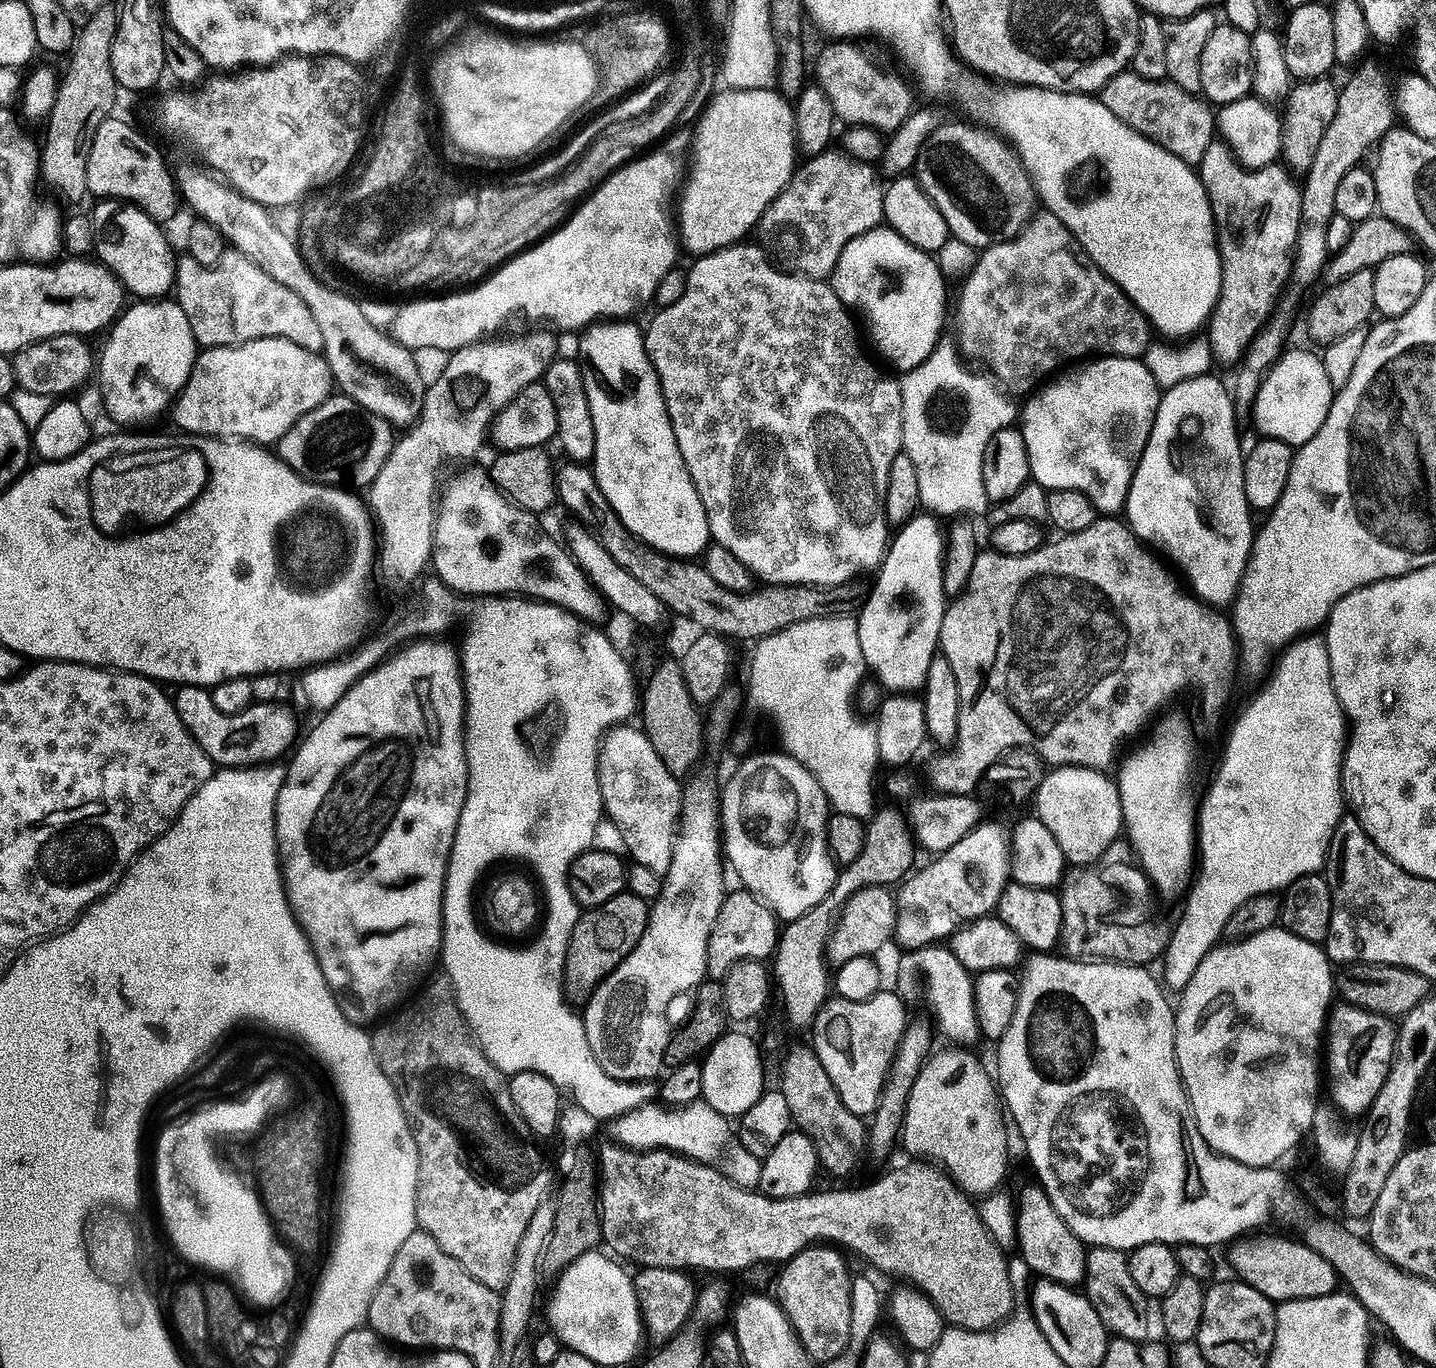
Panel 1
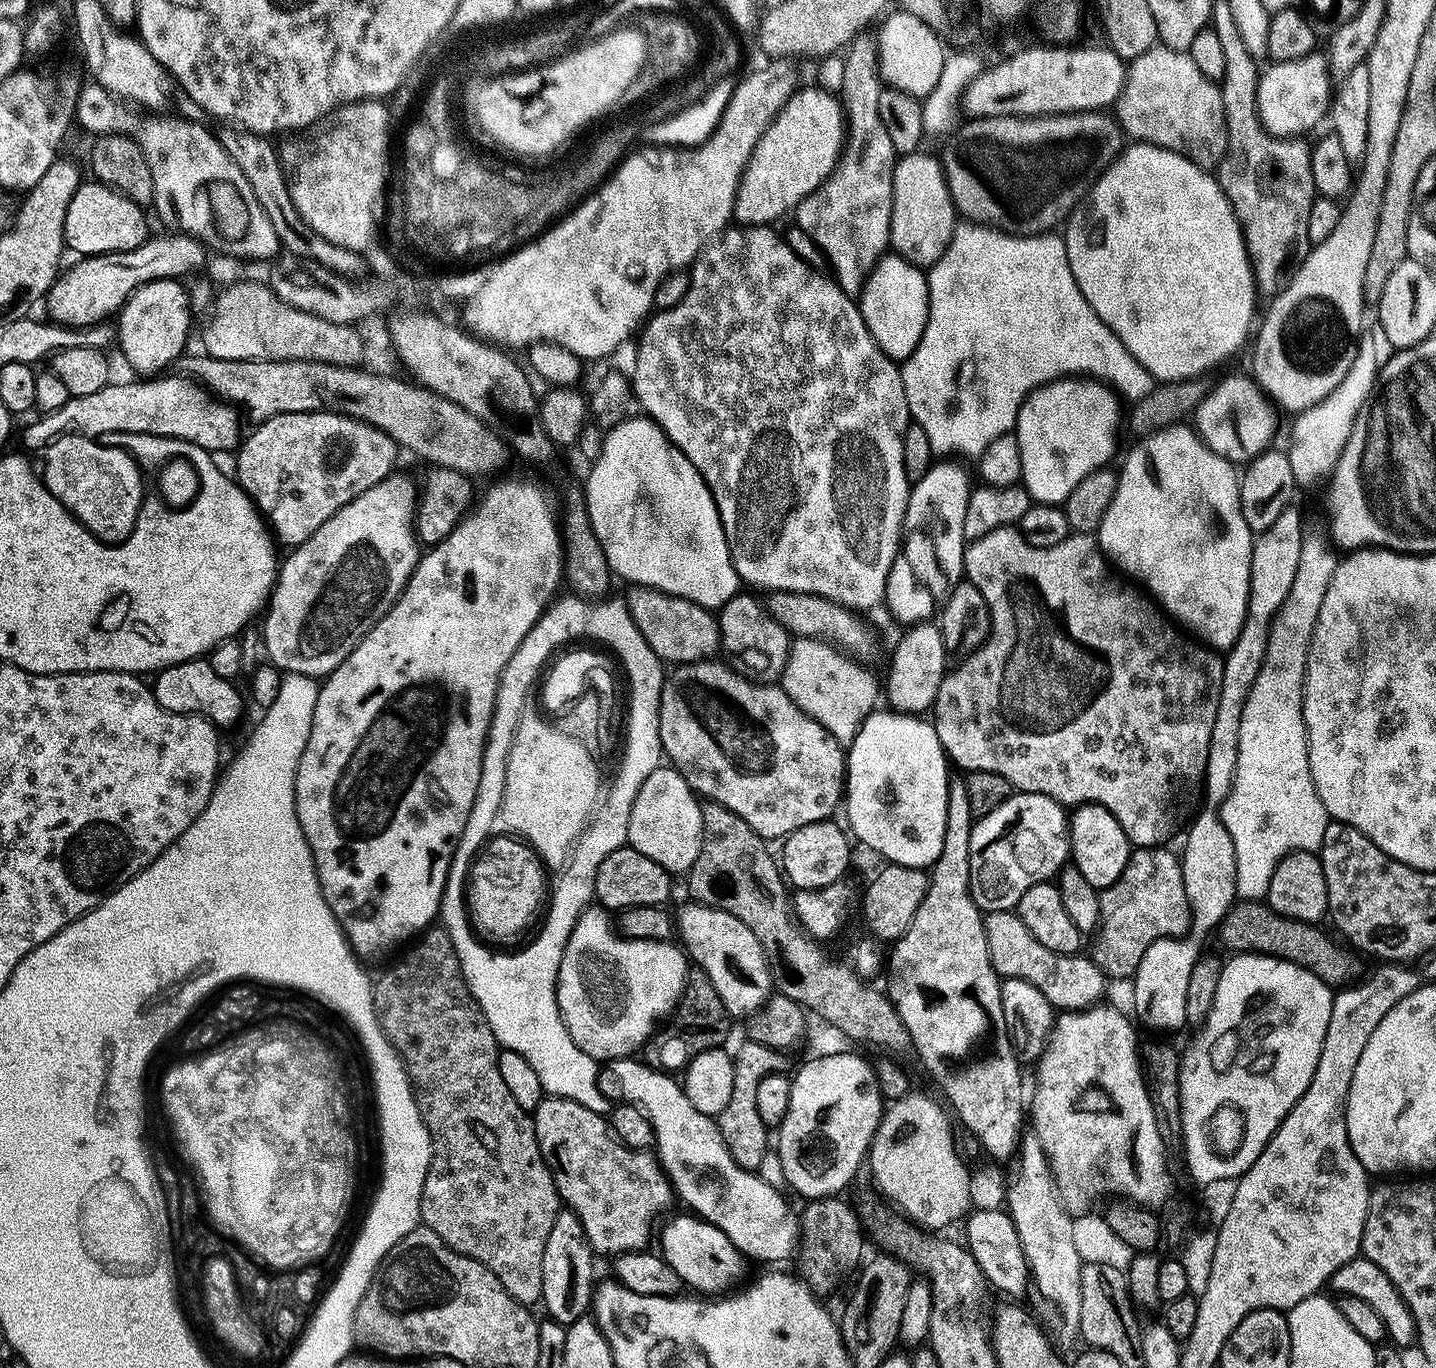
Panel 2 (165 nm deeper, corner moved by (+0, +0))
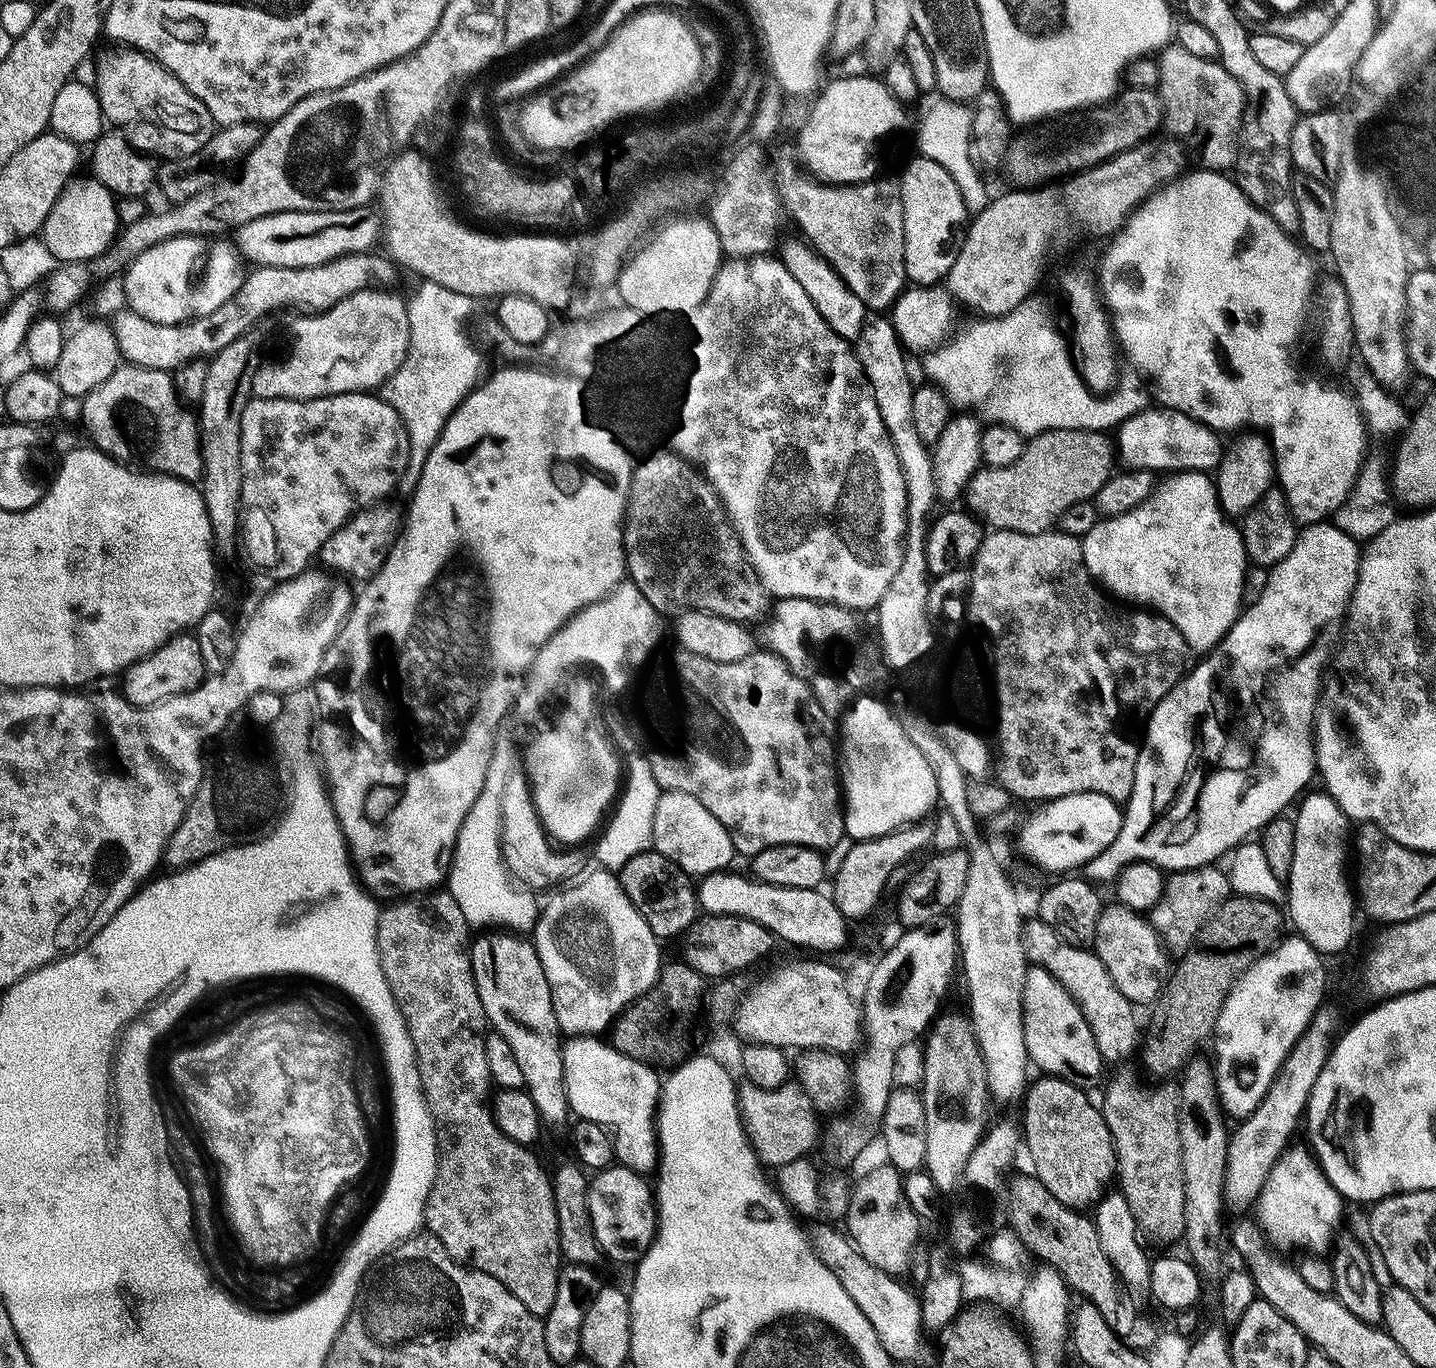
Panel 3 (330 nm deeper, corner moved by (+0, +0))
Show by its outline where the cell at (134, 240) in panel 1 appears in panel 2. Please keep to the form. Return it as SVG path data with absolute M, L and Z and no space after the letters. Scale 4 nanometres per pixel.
M99 182L81 183L74 202L70 202L70 214L66 214L66 245L77 252L77 257L108 256L111 252L133 252L149 238L145 209L126 199Z

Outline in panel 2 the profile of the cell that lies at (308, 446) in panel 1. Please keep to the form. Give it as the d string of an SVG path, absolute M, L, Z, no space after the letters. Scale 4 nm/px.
M339 412L286 414L270 418L255 430L235 457L234 476L260 509L275 539L288 550L301 548L344 506L398 468L398 446L385 432Z

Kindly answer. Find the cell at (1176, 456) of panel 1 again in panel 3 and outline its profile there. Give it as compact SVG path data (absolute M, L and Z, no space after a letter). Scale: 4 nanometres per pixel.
M1177 472L1165 480L1168 481L1165 484L1163 481L1138 510L1122 518L1101 519L1082 540L1084 561L1093 580L1117 601L1163 616L1180 631L1182 638L1186 638L1193 653L1207 654L1227 638L1246 608L1244 583L1248 580L1250 561L1244 534L1237 525L1236 528L1232 525L1235 523L1220 505L1216 482L1211 475Z

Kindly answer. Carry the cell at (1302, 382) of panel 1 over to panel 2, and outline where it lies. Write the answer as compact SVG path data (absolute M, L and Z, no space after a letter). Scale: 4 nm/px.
M1251 375L1228 376L1197 406L1194 427L1211 452L1234 466L1247 466L1275 445L1276 415L1277 409Z

